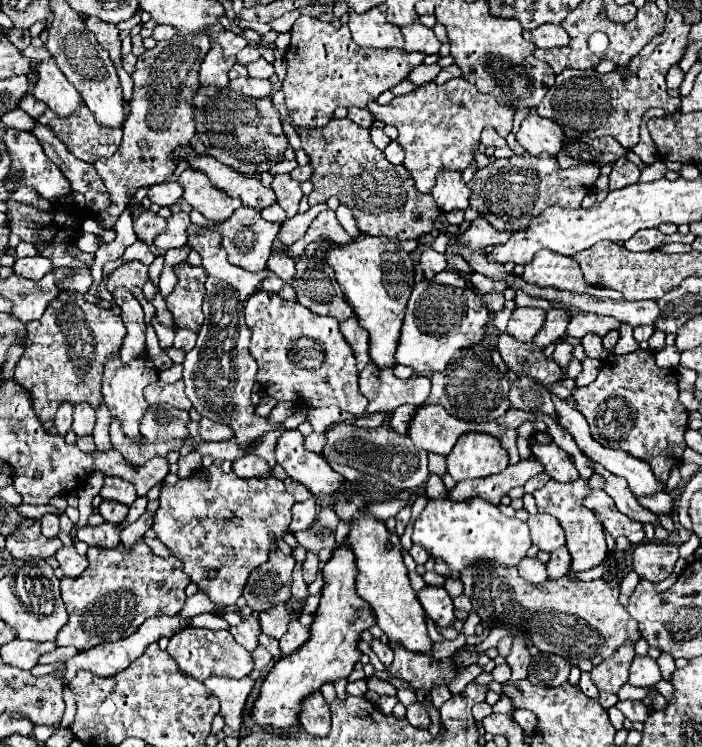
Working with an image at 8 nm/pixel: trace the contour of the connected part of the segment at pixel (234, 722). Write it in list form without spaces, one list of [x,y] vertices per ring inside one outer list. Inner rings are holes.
[[[210,678],[204,682],[206,688],[220,700],[220,716],[224,718],[226,726],[232,730],[240,730],[242,724],[242,708],[246,704],[246,698],[254,686],[252,678]]]

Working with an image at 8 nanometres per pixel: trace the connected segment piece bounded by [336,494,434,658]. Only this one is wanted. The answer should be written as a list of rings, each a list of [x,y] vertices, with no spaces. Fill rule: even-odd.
[[[346,494],[336,498],[336,514],[340,520],[352,520],[350,528],[350,546],[356,554],[356,566],[358,566],[358,576],[356,576],[356,590],[358,594],[372,606],[378,626],[384,630],[390,642],[398,642],[410,652],[426,654],[428,658],[432,656],[432,646],[434,642],[428,636],[426,628],[426,614],[424,608],[418,600],[418,594],[410,586],[408,570],[400,554],[400,538],[398,534],[390,534],[384,526],[384,522],[376,520],[374,516],[364,514],[360,508],[366,502],[356,496],[356,494]]]

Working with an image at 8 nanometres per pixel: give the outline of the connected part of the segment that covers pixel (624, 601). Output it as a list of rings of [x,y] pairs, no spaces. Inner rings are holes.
[[[630,571],[625,574],[623,581],[620,584],[620,596],[619,602],[625,608],[628,606],[628,600],[630,594],[635,590],[638,582],[640,581],[640,577],[634,571]]]

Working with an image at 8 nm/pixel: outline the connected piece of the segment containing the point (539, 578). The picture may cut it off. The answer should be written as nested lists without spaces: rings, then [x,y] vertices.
[[[524,558],[516,568],[518,568],[518,574],[528,582],[538,584],[538,582],[546,582],[548,580],[546,566],[538,558]]]

